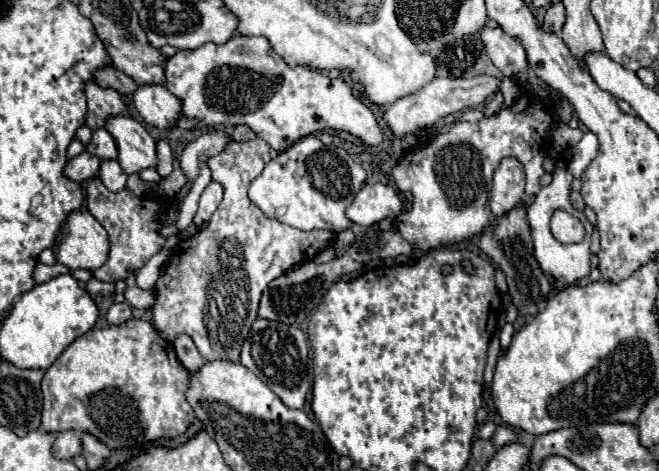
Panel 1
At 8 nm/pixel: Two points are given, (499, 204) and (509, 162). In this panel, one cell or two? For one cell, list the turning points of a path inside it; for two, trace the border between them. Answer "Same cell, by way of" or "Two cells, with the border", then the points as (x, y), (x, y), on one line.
Same cell, by way of (502, 172)

